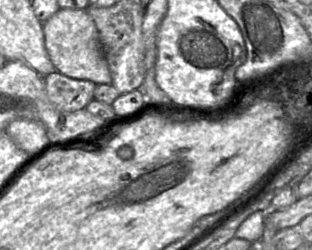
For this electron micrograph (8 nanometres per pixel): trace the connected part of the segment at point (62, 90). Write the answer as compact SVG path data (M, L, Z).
M57 71L44 77L49 100L62 112L85 109L94 98L96 84L88 80L67 77Z

